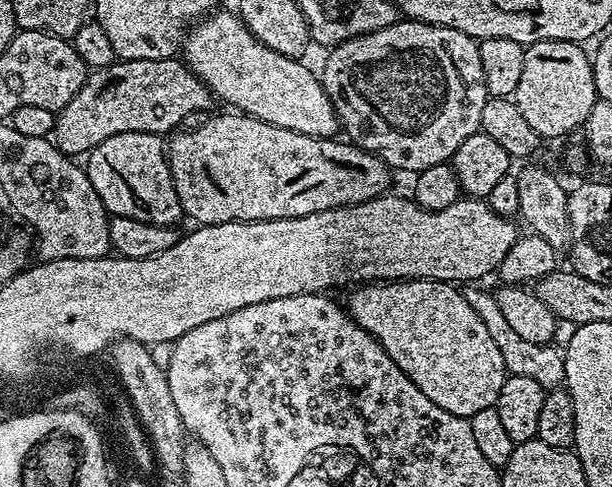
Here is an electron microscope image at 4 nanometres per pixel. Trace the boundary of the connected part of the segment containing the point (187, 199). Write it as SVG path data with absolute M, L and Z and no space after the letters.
M238 111L223 112L227 113L208 116L205 127L176 132L166 146L177 199L184 214L188 218L191 216L196 226L313 215L317 211L372 201L388 192L387 184L393 177L392 170L380 157L374 157L358 145L346 140L301 135Z

